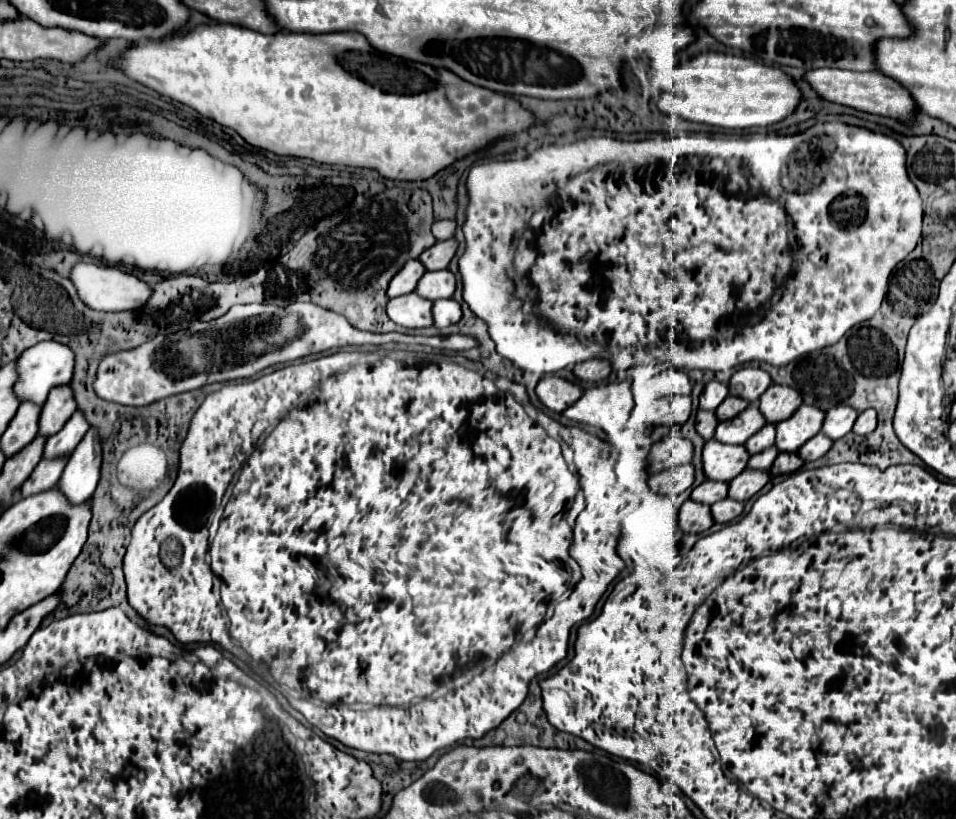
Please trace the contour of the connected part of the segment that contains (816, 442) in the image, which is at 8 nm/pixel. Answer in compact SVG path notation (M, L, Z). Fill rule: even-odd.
M818 433L818 435L814 435L806 445L802 445L796 453L798 453L798 457L800 459L804 459L804 463L808 463L808 461L816 461L816 459L820 459L822 455L826 455L826 451L832 447L832 441L828 439L828 437L824 437L822 433Z

